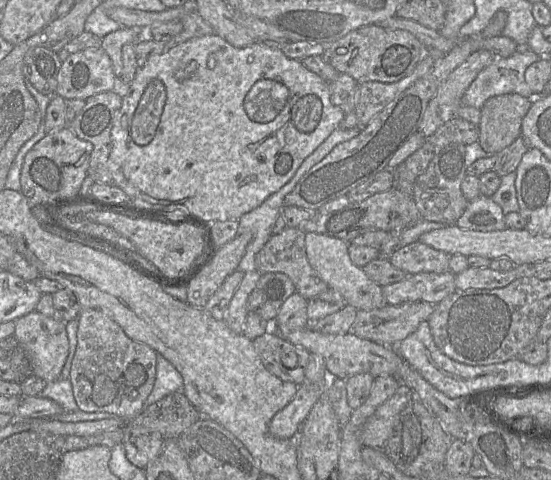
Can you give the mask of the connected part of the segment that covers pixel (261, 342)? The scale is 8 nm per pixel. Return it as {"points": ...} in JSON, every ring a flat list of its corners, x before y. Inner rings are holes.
{"points":[[269,330,252,341,264,367,283,381,300,385,305,381,305,369,308,364,309,352,283,339,275,330],[285,352,294,352,298,363,293,369,284,367,281,355]]}

